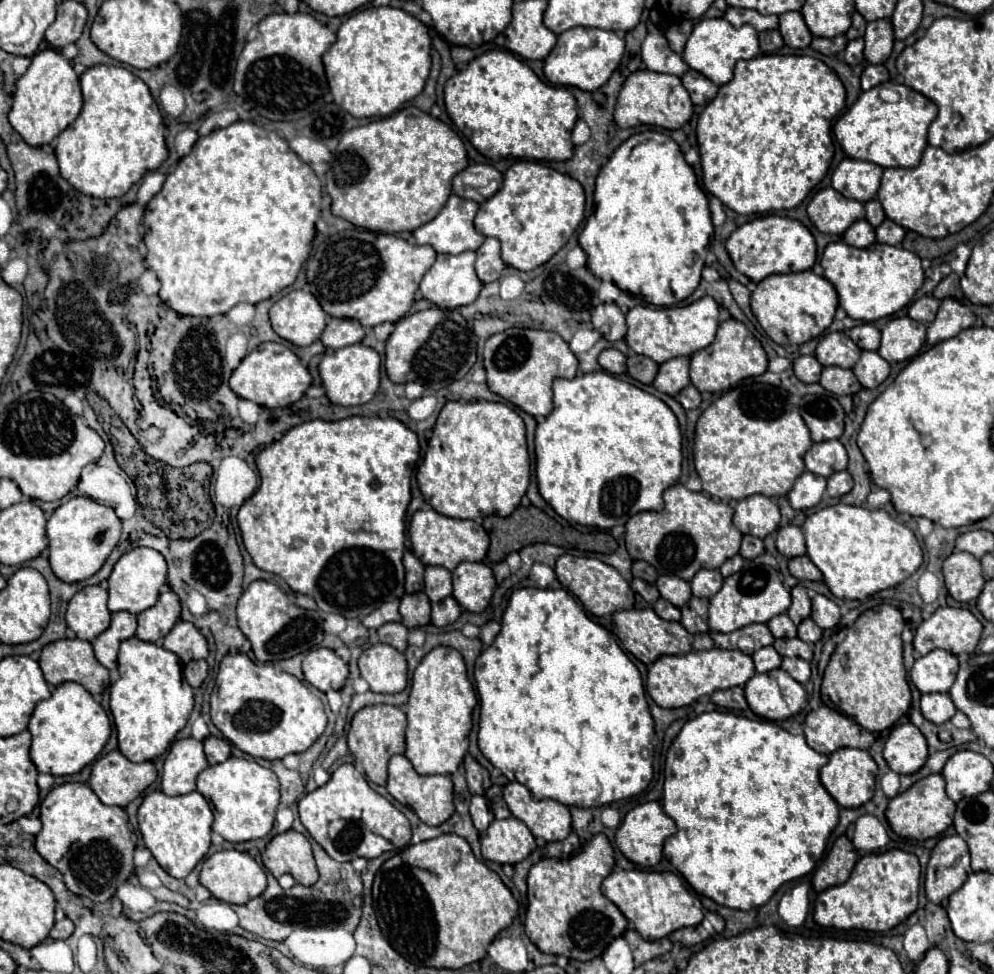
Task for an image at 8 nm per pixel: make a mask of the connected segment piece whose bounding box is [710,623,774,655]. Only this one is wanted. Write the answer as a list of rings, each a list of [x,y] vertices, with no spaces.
[[[760,623],[746,625],[738,631],[732,631],[732,633],[710,633],[710,635],[712,635],[716,647],[720,647],[720,649],[740,649],[748,655],[756,653],[760,647],[774,643],[774,637],[768,629],[768,625],[760,625]]]

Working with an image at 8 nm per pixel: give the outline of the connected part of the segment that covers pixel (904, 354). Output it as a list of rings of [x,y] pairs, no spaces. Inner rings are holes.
[[[898,317],[882,329],[882,343],[878,353],[888,363],[900,363],[914,357],[926,341],[926,323],[910,317]]]

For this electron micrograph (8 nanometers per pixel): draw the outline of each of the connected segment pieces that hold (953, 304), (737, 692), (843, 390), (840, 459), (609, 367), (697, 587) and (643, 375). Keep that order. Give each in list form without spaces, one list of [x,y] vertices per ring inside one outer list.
[[[948,297],[942,301],[936,313],[936,319],[928,325],[928,343],[936,345],[944,339],[950,339],[958,335],[962,329],[972,327],[974,321],[976,321],[976,315],[966,305]]]
[[[730,687],[730,689],[724,689],[724,691],[714,691],[712,701],[718,707],[724,707],[728,711],[736,711],[736,713],[748,711],[748,703],[746,703],[742,687]]]
[[[824,367],[820,385],[836,395],[854,395],[862,389],[856,375],[850,369],[842,369],[842,367]]]
[[[832,439],[832,441],[824,441],[824,443],[814,443],[812,449],[806,453],[804,461],[806,461],[808,471],[828,477],[836,471],[846,469],[848,455],[846,455],[844,445],[838,439]]]
[[[604,349],[598,357],[598,363],[602,365],[602,369],[606,369],[608,373],[614,375],[622,375],[626,373],[626,355],[620,353],[618,349]]]
[[[700,569],[694,579],[690,581],[692,585],[692,595],[694,597],[706,597],[710,599],[716,591],[720,591],[724,583],[724,577],[716,569]]]
[[[628,353],[628,375],[640,383],[652,383],[658,373],[658,363],[650,357]]]

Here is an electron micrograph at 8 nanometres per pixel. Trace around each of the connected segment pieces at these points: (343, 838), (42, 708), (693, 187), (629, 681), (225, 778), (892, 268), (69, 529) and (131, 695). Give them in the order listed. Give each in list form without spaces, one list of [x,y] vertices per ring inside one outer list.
[[[350,763],[340,765],[334,773],[332,779],[318,787],[316,791],[304,795],[298,803],[298,813],[300,813],[300,821],[302,825],[308,829],[308,833],[314,837],[314,841],[336,861],[352,861],[356,857],[364,857],[364,859],[374,859],[380,857],[386,851],[402,851],[412,837],[410,831],[410,821],[388,801],[384,799],[380,793],[376,793],[364,779],[364,775]]]
[[[62,683],[52,697],[40,701],[32,713],[28,731],[32,733],[30,757],[40,773],[74,775],[84,765],[96,761],[110,737],[110,719],[92,695],[78,683]]]
[[[644,131],[626,139],[600,169],[594,199],[596,211],[580,231],[578,243],[588,253],[588,269],[598,279],[612,281],[622,291],[642,297],[656,307],[666,305],[666,293],[672,293],[678,303],[696,291],[714,227],[708,197],[698,187],[694,169],[684,161],[682,151],[672,137],[660,131]]]
[[[524,587],[512,593],[508,607],[502,617],[502,629],[486,651],[476,659],[474,667],[476,689],[480,695],[480,731],[478,731],[478,747],[484,757],[498,767],[510,781],[518,781],[532,793],[534,799],[556,799],[564,805],[574,807],[602,807],[612,801],[628,799],[642,793],[652,781],[652,737],[654,737],[654,719],[648,709],[644,683],[638,667],[628,659],[628,655],[620,649],[614,637],[594,621],[590,621],[578,601],[566,589],[538,589]]]
[[[230,757],[224,763],[210,765],[198,775],[198,793],[212,803],[212,831],[220,833],[230,843],[242,843],[266,837],[270,833],[280,801],[280,783],[270,769],[258,765],[254,759],[248,761]]]
[[[844,241],[830,243],[824,249],[820,263],[824,267],[824,277],[838,291],[840,307],[848,313],[848,317],[866,323],[888,317],[906,307],[924,283],[924,269],[920,257],[902,247],[884,243],[872,243],[866,249],[850,247]]]
[[[74,497],[62,503],[46,525],[48,531],[48,551],[50,551],[50,565],[56,577],[64,583],[78,583],[90,579],[108,559],[116,543],[120,541],[122,523],[112,507],[100,505],[90,497]]]
[[[132,637],[120,645],[118,673],[120,677],[110,689],[110,711],[118,731],[118,747],[130,761],[154,761],[168,749],[194,709],[194,691],[184,687],[182,661],[176,653],[156,643]]]

